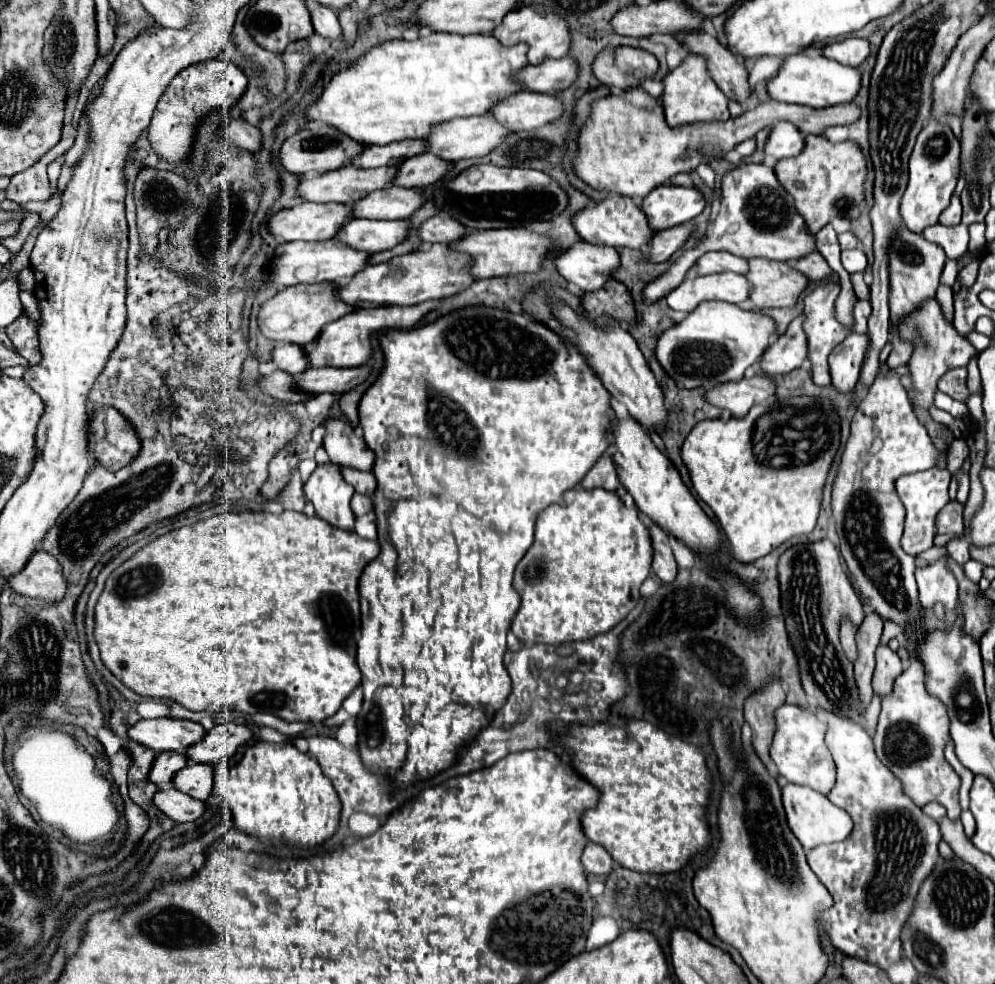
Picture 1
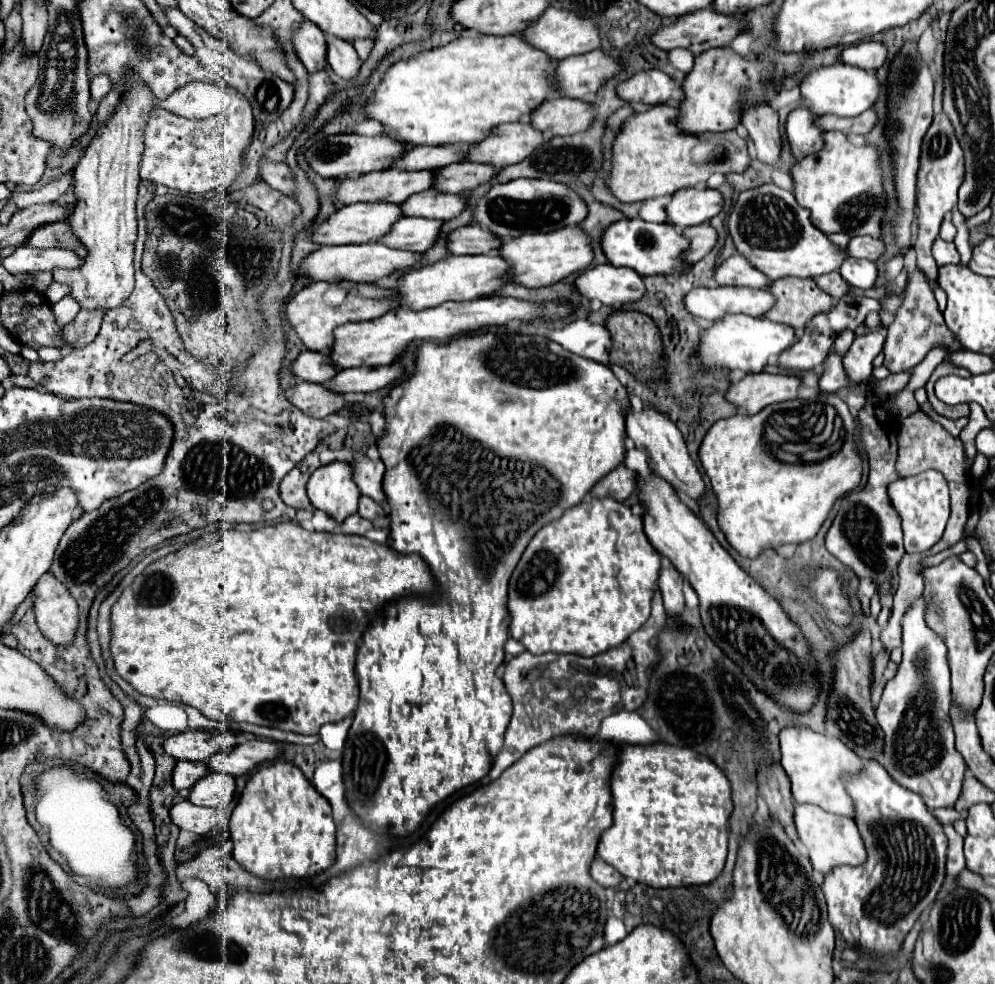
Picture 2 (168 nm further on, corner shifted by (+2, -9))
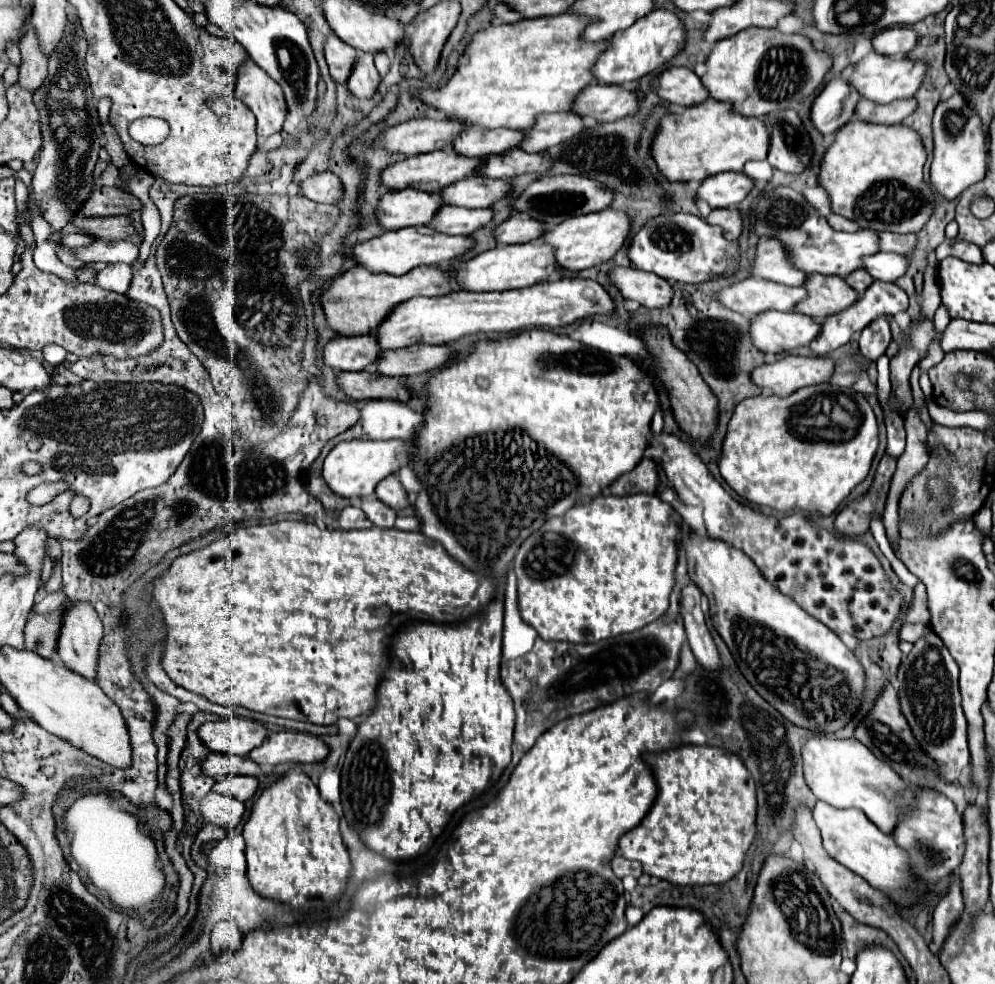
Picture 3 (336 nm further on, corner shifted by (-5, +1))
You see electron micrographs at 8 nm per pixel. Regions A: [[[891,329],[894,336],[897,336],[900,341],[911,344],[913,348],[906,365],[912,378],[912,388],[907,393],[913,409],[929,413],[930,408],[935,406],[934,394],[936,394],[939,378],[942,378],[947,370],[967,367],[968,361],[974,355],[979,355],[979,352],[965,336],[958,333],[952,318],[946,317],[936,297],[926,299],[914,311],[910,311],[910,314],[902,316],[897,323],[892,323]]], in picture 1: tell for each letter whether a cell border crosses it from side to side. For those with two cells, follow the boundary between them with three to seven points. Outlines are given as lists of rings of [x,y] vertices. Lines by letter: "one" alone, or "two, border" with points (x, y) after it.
A: one

